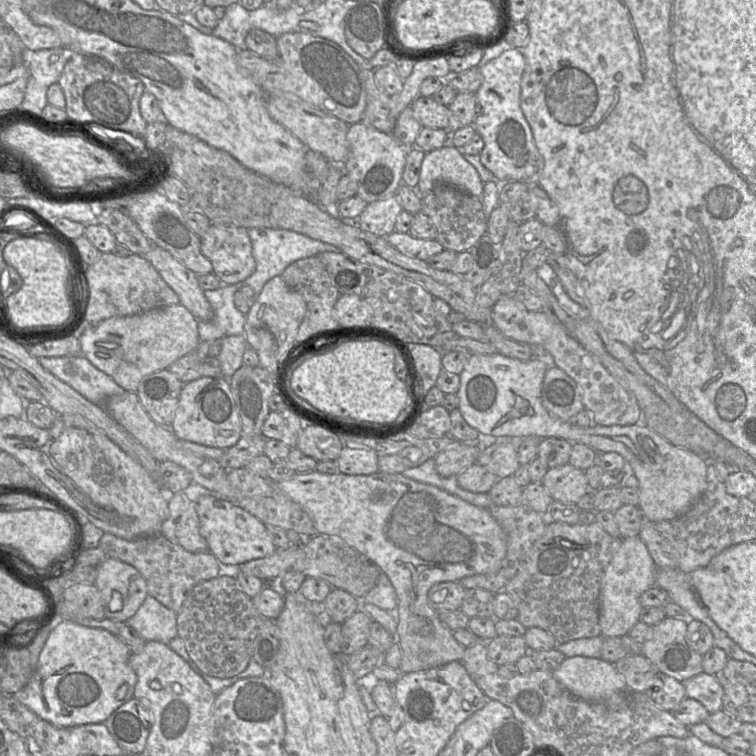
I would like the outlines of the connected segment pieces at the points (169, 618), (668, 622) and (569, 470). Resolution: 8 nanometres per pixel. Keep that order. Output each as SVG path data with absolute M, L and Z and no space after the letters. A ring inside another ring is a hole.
M148 595L137 612L127 621L146 641L164 644L178 636L177 612Z
M666 617L652 626L650 638L642 644L642 654L659 670L680 682L703 672L702 655L686 643L687 624Z
M569 463L549 468L542 480L553 500L576 504L589 490L585 471Z

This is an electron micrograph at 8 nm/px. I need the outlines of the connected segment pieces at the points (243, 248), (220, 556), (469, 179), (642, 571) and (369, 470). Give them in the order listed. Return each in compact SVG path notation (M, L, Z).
M211 223L206 233L200 239L202 254L210 260L213 273L223 285L244 281L255 271L256 263L246 228L222 223Z
M204 493L196 502L196 510L199 517L199 532L207 541L208 551L222 564L239 565L269 556L277 549L265 524L230 501L217 498L211 493Z
M451 143L426 152L416 190L425 195L437 183L451 184L479 198L483 197L484 183L478 171L465 159L462 150Z
M639 536L621 541L601 580L599 626L603 637L621 637L640 621L640 596L656 584L657 568Z
M344 447L336 462L343 474L372 475L379 472L378 459L378 454L371 449Z

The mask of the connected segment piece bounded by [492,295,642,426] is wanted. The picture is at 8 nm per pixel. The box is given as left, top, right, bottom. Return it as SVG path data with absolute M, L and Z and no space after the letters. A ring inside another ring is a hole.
M502 295L492 307L492 324L509 339L529 346L542 346L552 356L552 364L575 381L582 394L584 409L591 414L594 425L628 426L642 421L642 410L635 397L607 371L594 355L543 311L529 311L512 295Z

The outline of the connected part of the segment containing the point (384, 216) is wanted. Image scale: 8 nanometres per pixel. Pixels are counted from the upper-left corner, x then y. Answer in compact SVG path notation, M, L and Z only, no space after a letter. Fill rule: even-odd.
M392 195L386 199L368 203L354 222L366 232L386 237L395 231L396 219L402 210L396 195Z

